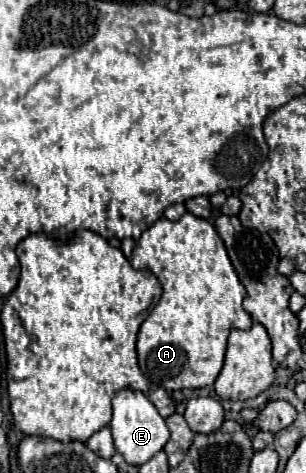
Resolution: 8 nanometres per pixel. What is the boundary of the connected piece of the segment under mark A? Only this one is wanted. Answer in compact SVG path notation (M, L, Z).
M184 213L180 221L168 221L162 217L140 235L130 263L134 269L150 269L162 283L162 297L138 331L136 351L144 377L152 385L160 385L166 391L200 389L212 385L224 363L228 333L232 329L252 327L250 315L242 309L246 289L228 259L224 241L220 239L218 231L206 219L200 219L192 213Z

